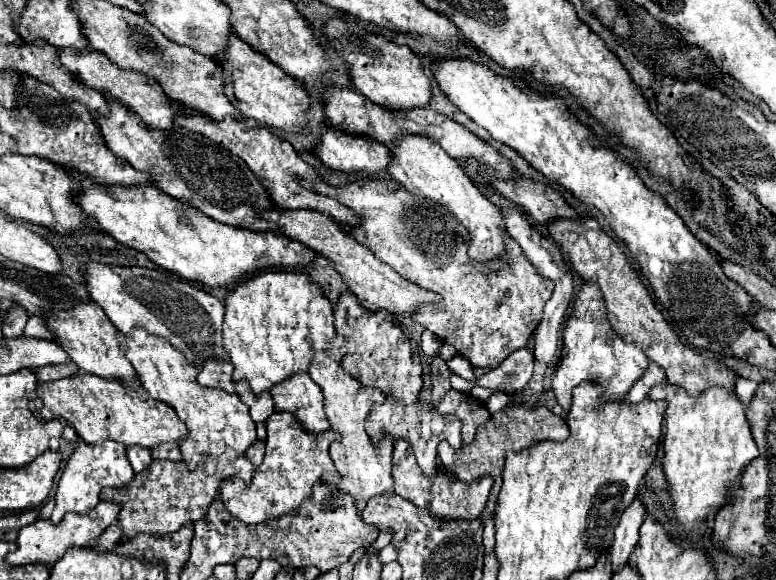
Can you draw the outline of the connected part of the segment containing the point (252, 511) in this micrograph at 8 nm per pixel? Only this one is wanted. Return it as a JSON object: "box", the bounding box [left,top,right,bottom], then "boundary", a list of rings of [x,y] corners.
{"box":[220,412,338,524],"boundary":[[[274,412],[266,420],[268,440],[266,440],[266,456],[262,466],[254,472],[250,486],[242,480],[226,480],[220,488],[220,500],[226,510],[244,524],[260,524],[266,520],[276,520],[284,514],[290,514],[300,508],[300,504],[310,498],[312,486],[320,482],[324,470],[334,470],[330,458],[330,444],[338,438],[336,432],[328,430],[326,434],[312,436],[306,434],[300,424],[292,418],[292,414]]]}

